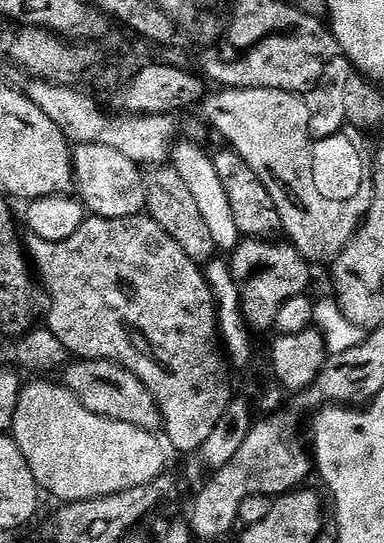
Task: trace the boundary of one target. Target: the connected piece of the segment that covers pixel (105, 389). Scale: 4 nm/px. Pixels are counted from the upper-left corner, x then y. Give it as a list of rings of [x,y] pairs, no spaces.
[[[76,359],[63,370],[62,384],[94,415],[114,419],[118,423],[130,423],[146,431],[159,434],[162,429],[160,408],[154,395],[126,367],[116,361],[89,361]]]

